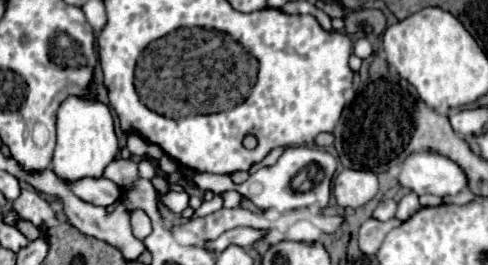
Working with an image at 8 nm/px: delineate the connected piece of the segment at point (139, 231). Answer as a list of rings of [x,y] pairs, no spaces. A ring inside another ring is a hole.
[[[132,210],[130,212],[130,222],[132,222],[132,232],[138,240],[144,240],[150,232],[152,232],[152,224],[150,218],[146,216],[146,212],[142,210]]]

